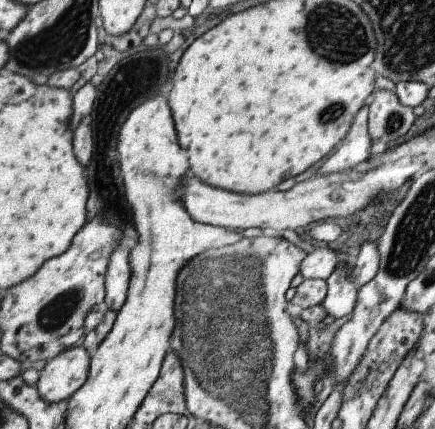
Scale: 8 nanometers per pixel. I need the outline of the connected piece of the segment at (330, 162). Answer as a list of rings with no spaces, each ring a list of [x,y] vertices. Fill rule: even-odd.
[[[365,105],[353,117],[353,121],[335,151],[325,159],[316,171],[316,175],[329,175],[349,171],[351,167],[361,166],[371,155],[371,139],[367,133],[368,108]]]

